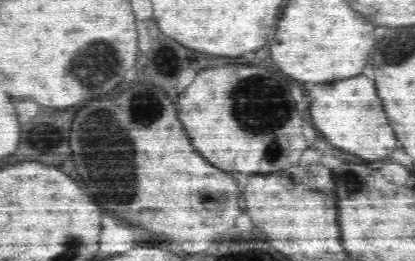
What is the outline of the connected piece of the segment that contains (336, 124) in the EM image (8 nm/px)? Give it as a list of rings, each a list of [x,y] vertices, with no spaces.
[[[360,75],[326,85],[308,85],[306,91],[310,99],[310,117],[314,127],[336,149],[366,161],[378,161],[388,157],[398,147],[398,141],[382,113],[382,105],[376,97],[374,85],[366,77]]]

